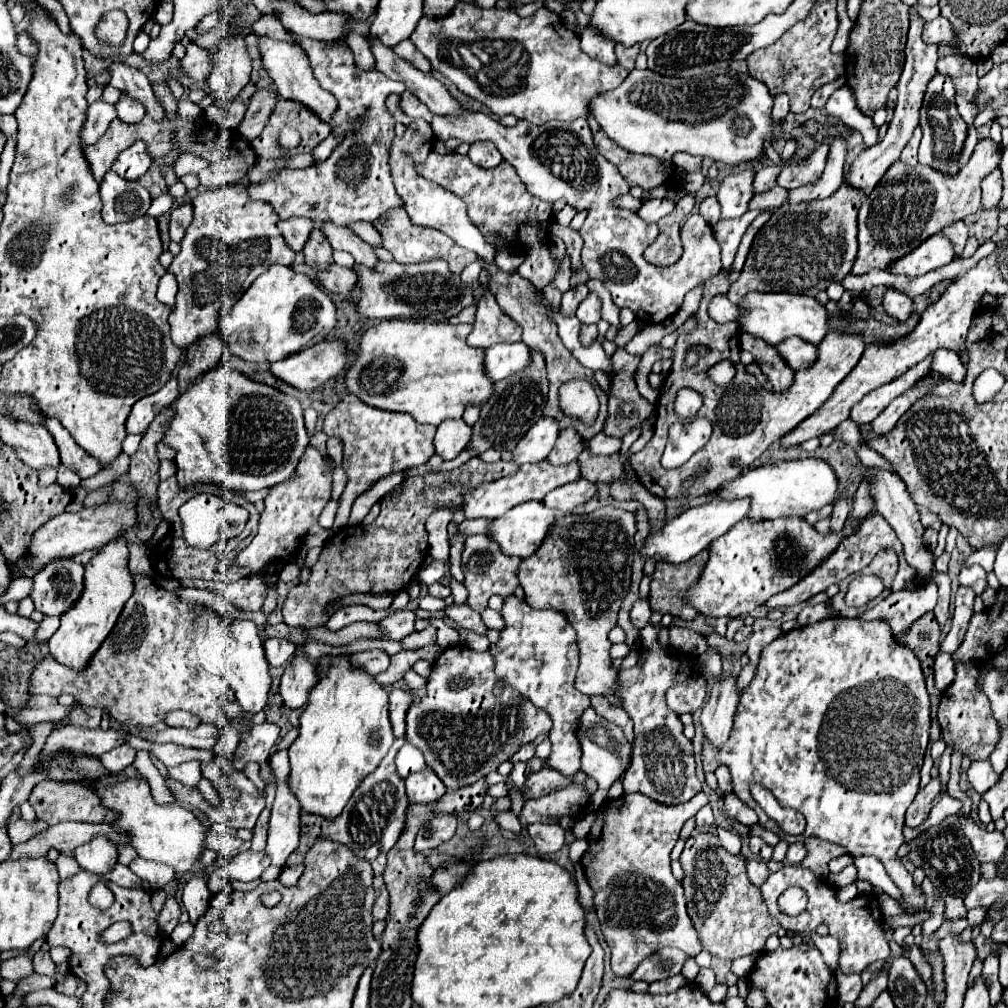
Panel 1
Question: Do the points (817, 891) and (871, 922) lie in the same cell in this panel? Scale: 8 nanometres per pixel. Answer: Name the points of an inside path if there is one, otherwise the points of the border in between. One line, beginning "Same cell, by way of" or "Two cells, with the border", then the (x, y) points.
Same cell, by way of (842, 921), (851, 921), (855, 929), (869, 925)

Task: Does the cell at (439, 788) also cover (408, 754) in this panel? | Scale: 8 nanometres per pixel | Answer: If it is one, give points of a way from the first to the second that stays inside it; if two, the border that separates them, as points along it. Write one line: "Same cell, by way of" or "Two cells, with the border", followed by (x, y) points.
Two cells, with the border (404, 780), (409, 775), (411, 775), (411, 773), (416, 773), (417, 771), (424, 771), (425, 769), (427, 769), (428, 766)

